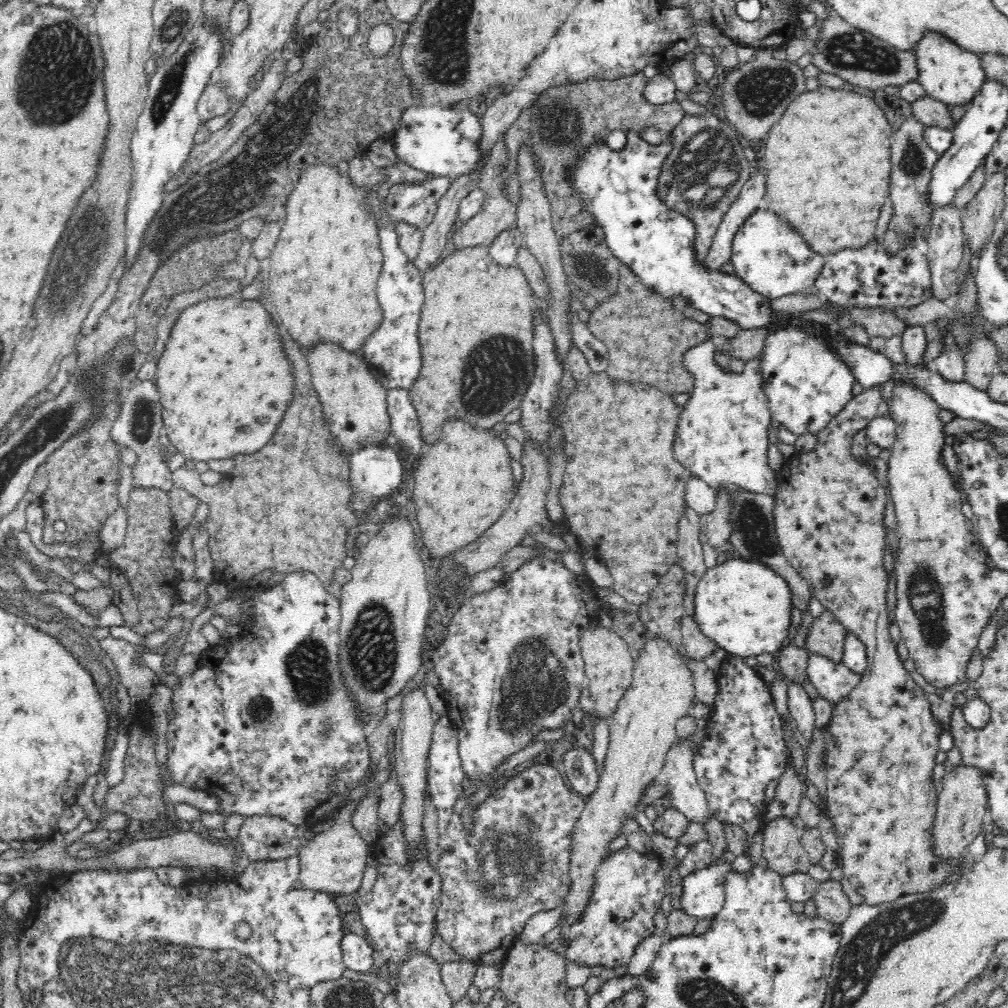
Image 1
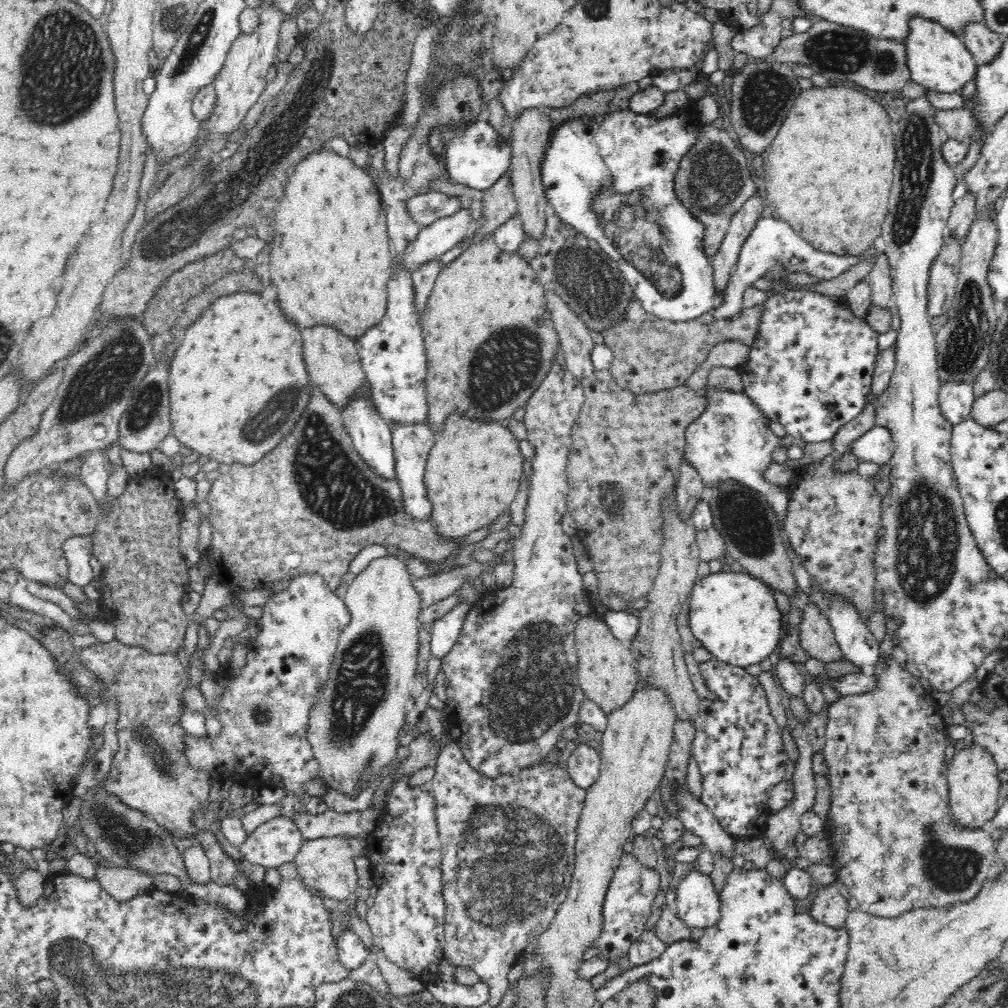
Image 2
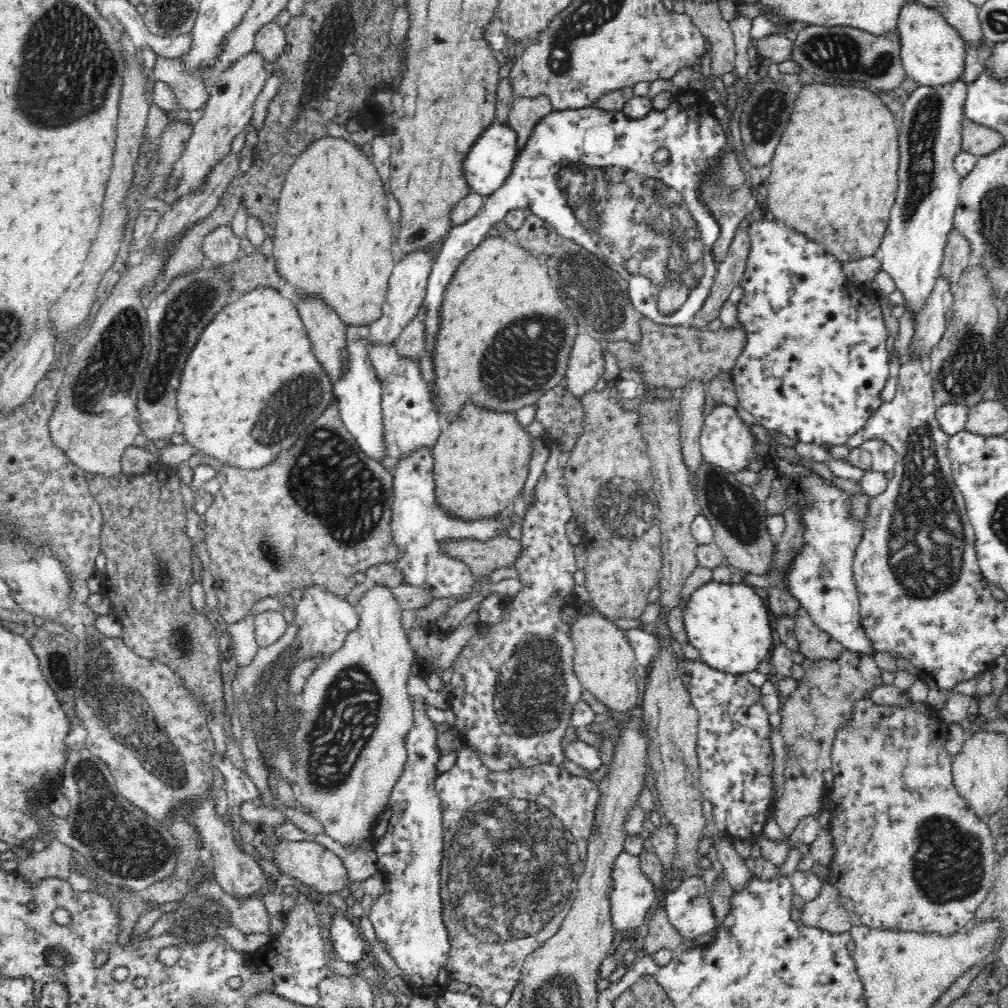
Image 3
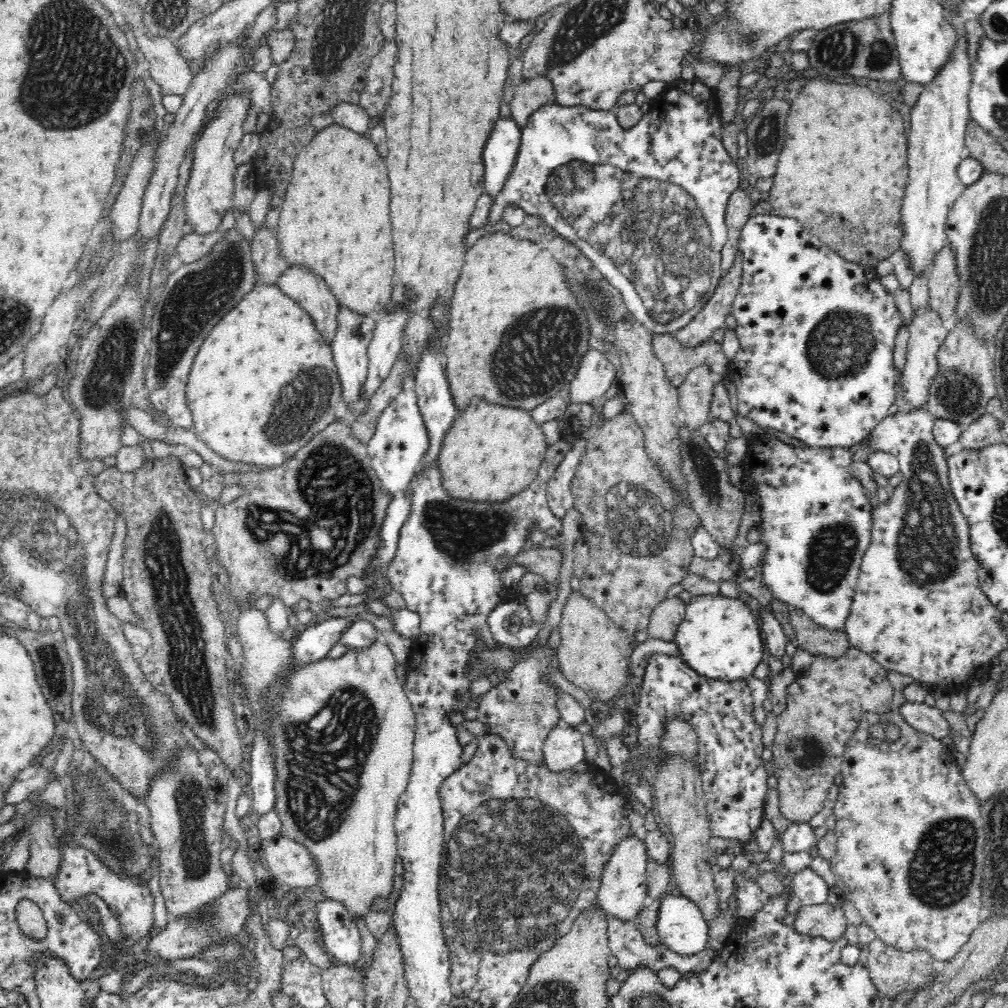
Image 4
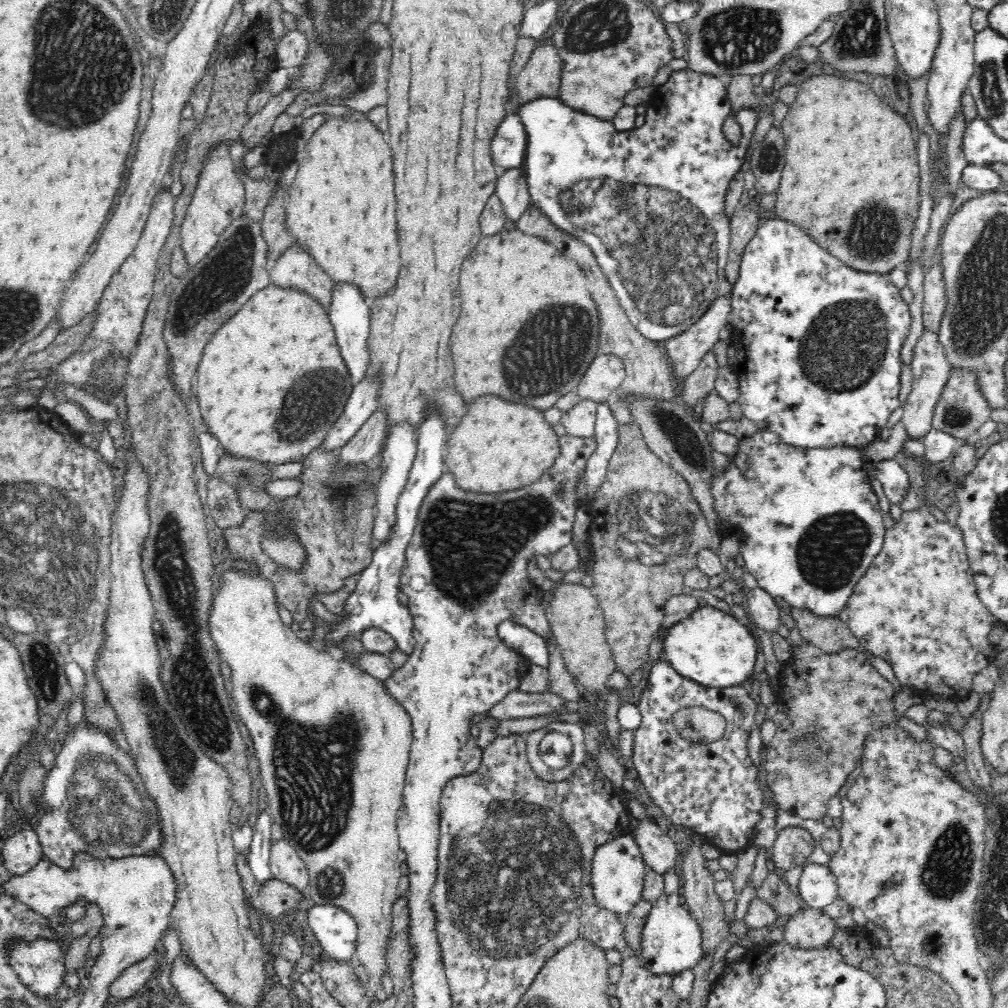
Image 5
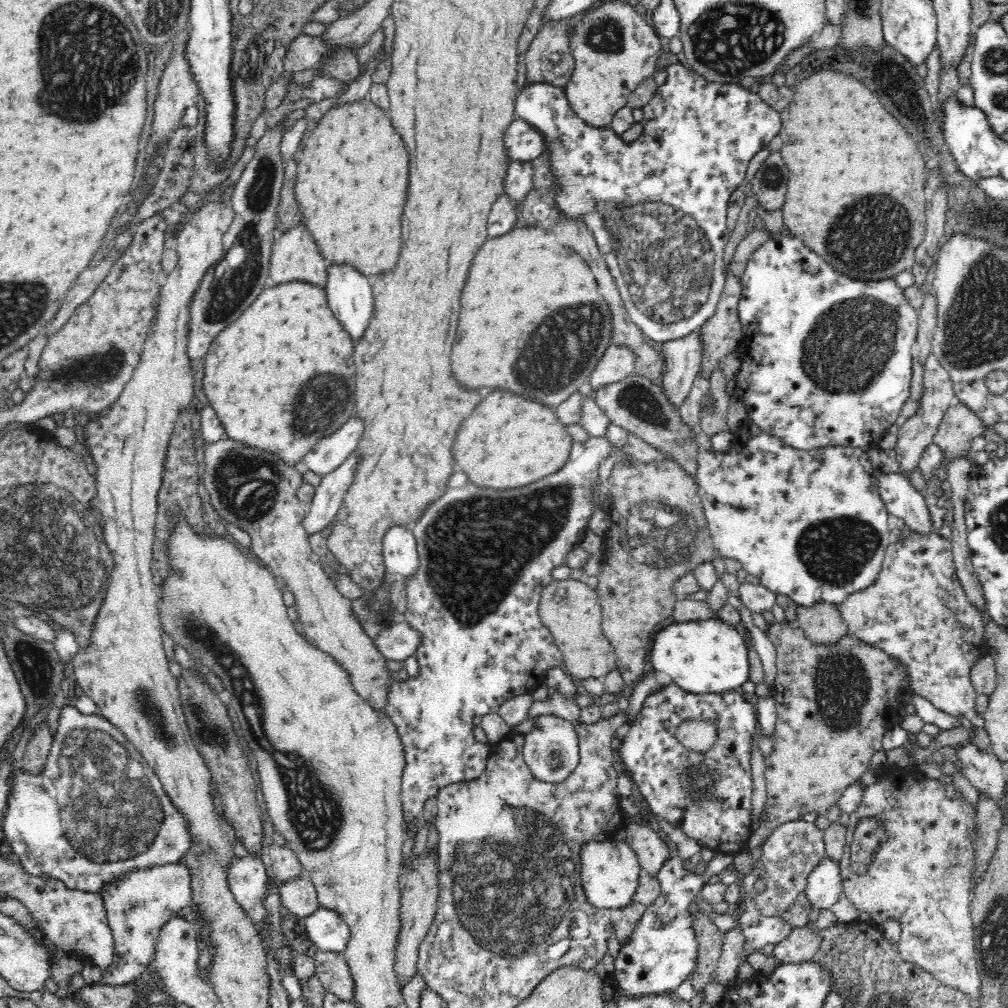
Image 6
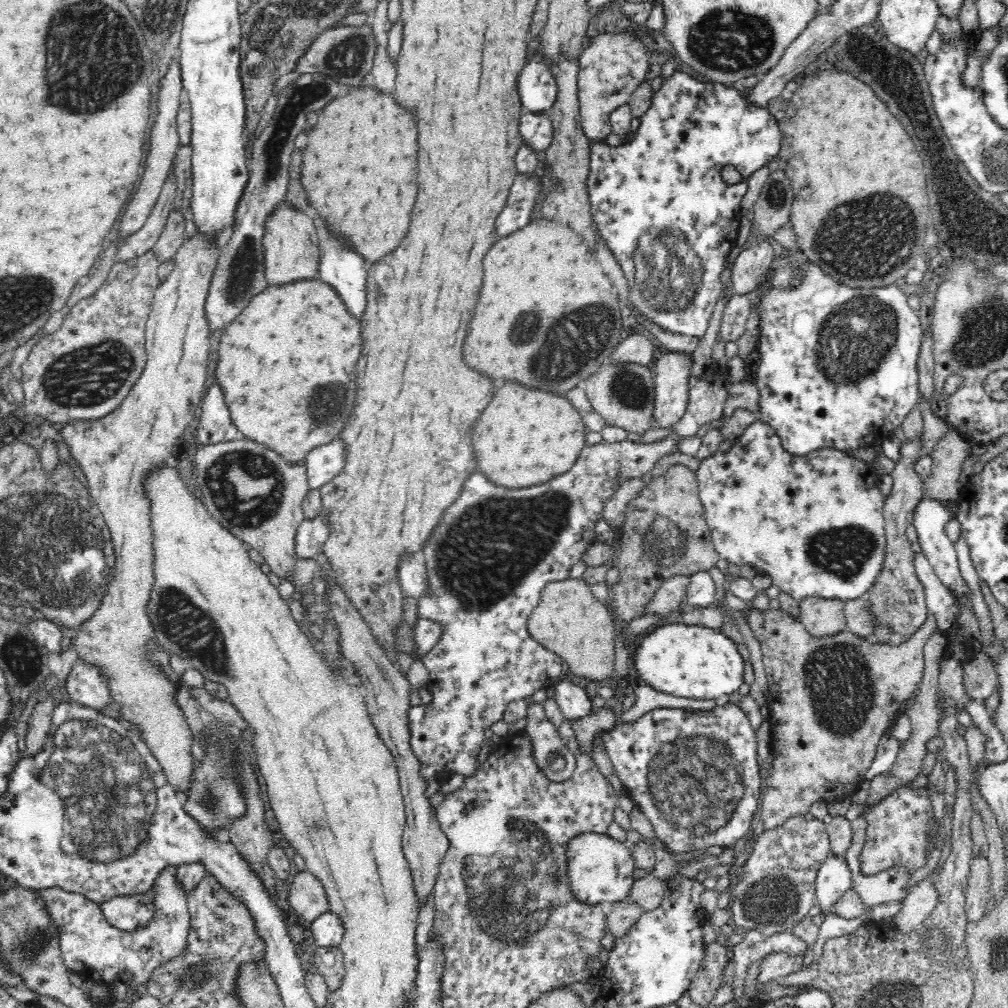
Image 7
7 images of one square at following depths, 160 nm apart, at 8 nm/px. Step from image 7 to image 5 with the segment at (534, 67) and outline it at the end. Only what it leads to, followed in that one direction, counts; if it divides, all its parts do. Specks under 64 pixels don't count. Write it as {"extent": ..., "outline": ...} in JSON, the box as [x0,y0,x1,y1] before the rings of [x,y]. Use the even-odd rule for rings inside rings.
{"extent":[518,68,760,343],"outline":[[[687,68],[681,71],[673,71],[667,83],[660,84],[655,88],[651,101],[647,104],[646,122],[639,128],[628,129],[627,131],[620,131],[616,129],[613,121],[604,120],[600,117],[584,113],[582,111],[570,108],[564,104],[559,98],[536,98],[532,102],[526,102],[519,106],[518,115],[522,119],[527,139],[525,140],[524,160],[521,164],[523,170],[523,178],[527,184],[527,191],[529,192],[529,204],[531,208],[539,210],[541,214],[549,219],[549,222],[555,224],[560,230],[564,230],[569,235],[579,238],[588,246],[592,248],[600,270],[608,276],[610,286],[616,290],[616,296],[626,316],[629,317],[631,324],[635,326],[637,332],[642,333],[646,338],[652,339],[659,343],[664,342],[671,336],[676,336],[684,332],[685,329],[690,328],[694,322],[698,321],[706,309],[712,302],[723,293],[727,286],[727,278],[725,275],[725,266],[729,258],[729,242],[731,228],[726,216],[726,192],[728,192],[728,184],[733,180],[734,176],[740,169],[747,166],[748,146],[752,140],[757,121],[760,116],[749,108],[741,110],[732,110],[732,106],[727,98],[727,89],[718,77],[712,75],[705,75],[690,71]],[[734,118],[734,122],[738,122],[740,126],[740,140],[738,144],[730,142],[722,128],[724,128],[724,120]],[[652,186],[664,186],[662,190],[656,190]],[[666,190],[676,190],[676,192],[666,192]],[[666,194],[666,196],[664,196]],[[650,218],[650,220],[648,220]],[[716,236],[716,240],[714,240]],[[668,238],[672,240],[672,246],[666,248]],[[684,250],[684,252],[682,252]],[[612,252],[612,254],[610,254]],[[718,258],[718,260],[716,260]],[[644,266],[644,268],[642,268]],[[670,274],[670,276],[668,276]]]}

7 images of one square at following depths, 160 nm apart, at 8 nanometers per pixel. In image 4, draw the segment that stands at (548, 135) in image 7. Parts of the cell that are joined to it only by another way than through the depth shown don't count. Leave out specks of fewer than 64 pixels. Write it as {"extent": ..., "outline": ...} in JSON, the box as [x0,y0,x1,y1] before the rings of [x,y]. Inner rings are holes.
{"extent":[481,118,521,197],"outline":[[[500,118],[486,139],[481,152],[483,193],[495,197],[504,186],[521,143],[521,128],[514,120]]]}

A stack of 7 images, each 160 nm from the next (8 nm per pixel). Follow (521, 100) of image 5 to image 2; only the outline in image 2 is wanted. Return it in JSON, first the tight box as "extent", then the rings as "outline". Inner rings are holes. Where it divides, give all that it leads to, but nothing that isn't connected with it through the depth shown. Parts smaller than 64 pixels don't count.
{"extent":[511,109,552,240],"outline":[[[533,109],[522,112],[518,118],[512,122],[512,142],[511,147],[511,172],[512,191],[516,197],[518,214],[521,220],[524,234],[532,240],[544,240],[546,238],[546,224],[548,216],[552,213],[551,205],[548,204],[546,187],[542,181],[542,162],[546,156],[546,148],[549,142],[549,118],[544,109]]]}

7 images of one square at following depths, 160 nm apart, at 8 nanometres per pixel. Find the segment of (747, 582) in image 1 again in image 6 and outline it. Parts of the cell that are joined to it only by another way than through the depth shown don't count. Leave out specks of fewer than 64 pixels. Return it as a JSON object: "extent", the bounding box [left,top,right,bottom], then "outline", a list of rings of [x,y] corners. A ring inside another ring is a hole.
{"extent":[651,618,750,693],"outline":[[[718,618],[674,622],[658,631],[651,645],[653,670],[668,674],[682,689],[693,693],[739,690],[749,680],[750,663],[744,637],[734,625]]]}

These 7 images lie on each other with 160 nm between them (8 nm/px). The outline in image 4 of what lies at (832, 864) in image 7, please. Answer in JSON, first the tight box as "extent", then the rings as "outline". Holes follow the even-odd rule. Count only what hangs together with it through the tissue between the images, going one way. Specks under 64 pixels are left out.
{"extent":[789,867,829,906],"outline":[[[809,867],[792,874],[789,883],[803,906],[824,904],[828,899],[829,886]]]}

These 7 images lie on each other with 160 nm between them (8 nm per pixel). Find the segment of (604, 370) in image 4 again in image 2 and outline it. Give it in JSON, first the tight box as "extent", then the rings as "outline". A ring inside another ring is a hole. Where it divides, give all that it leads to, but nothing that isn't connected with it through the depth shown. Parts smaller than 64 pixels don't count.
{"extent":[544,289,595,379],"outline":[[[552,289],[544,290],[544,300],[550,312],[550,320],[562,340],[558,343],[564,353],[566,367],[574,377],[583,379],[595,371],[591,360],[594,341],[590,337],[590,329]]]}

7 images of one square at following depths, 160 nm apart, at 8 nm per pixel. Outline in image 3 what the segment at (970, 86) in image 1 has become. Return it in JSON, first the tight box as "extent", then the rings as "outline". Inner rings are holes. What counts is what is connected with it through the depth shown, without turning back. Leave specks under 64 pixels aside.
{"extent":[898,4,966,87],"outline":[[[904,4],[898,18],[901,40],[901,61],[906,76],[916,81],[920,87],[942,87],[961,80],[966,66],[966,42],[960,33],[936,8],[926,8],[921,4]]]}

